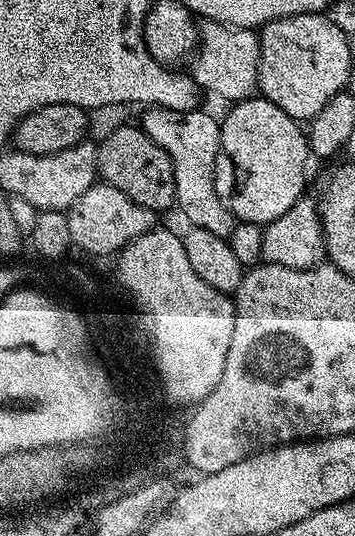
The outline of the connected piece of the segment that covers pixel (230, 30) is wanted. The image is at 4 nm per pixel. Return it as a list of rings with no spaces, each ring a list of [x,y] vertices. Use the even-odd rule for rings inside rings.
[[[209,20],[201,23],[198,32],[198,48],[189,63],[190,74],[193,85],[197,86],[199,91],[215,94],[218,98],[223,98],[226,104],[243,102],[246,98],[255,97],[258,90],[258,65],[260,64],[260,44],[258,43],[258,34],[253,29],[247,28],[242,24],[230,24],[225,22],[211,22]]]

